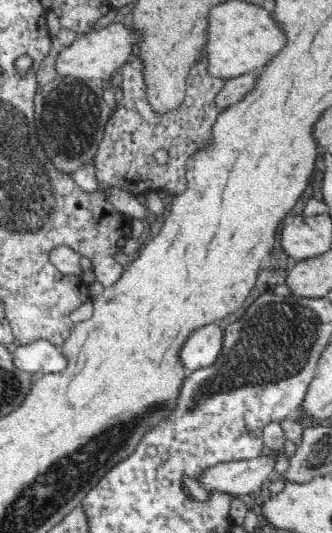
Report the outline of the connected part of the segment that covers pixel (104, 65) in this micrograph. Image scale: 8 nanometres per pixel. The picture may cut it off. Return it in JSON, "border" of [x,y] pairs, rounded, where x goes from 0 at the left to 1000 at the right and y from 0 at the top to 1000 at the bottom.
{"border":[[[337,41],[322,51],[310,51],[307,58],[235,66],[229,75],[175,103],[166,118],[169,137],[190,141],[190,146],[262,156],[328,150],[358,126],[370,126],[386,116],[395,92],[419,84],[416,77],[431,71],[422,64],[425,60],[407,56],[401,47],[380,51],[364,41]]]}

